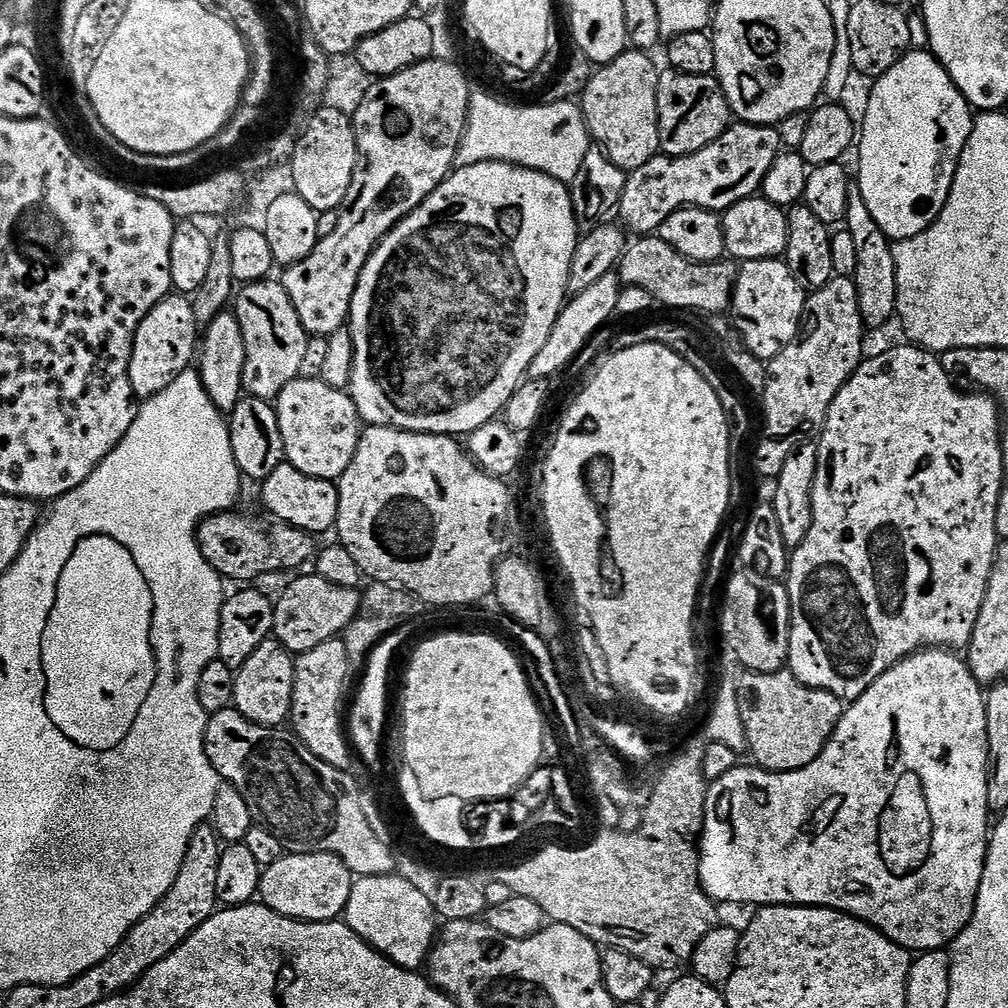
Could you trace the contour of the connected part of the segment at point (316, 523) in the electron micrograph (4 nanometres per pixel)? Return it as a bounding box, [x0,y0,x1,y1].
[259,463,340,534]

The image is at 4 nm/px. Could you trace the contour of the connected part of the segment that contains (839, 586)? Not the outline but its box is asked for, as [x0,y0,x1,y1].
[786,346,1006,702]

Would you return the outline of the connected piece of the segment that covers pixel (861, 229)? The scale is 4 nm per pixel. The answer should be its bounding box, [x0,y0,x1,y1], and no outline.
[843,183,896,329]

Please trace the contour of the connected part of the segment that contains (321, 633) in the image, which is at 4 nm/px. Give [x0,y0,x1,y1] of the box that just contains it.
[272,576,361,654]

